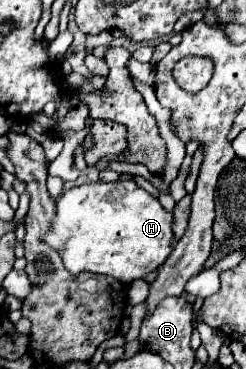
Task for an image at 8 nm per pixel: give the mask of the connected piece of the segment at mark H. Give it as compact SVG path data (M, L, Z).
M117 180L117 182L93 182L81 184L65 190L57 200L57 216L53 220L51 232L43 236L43 240L61 252L65 268L71 274L93 272L105 274L111 278L129 284L135 278L143 278L155 272L173 250L173 214L167 212L155 196L139 188L133 180Z

